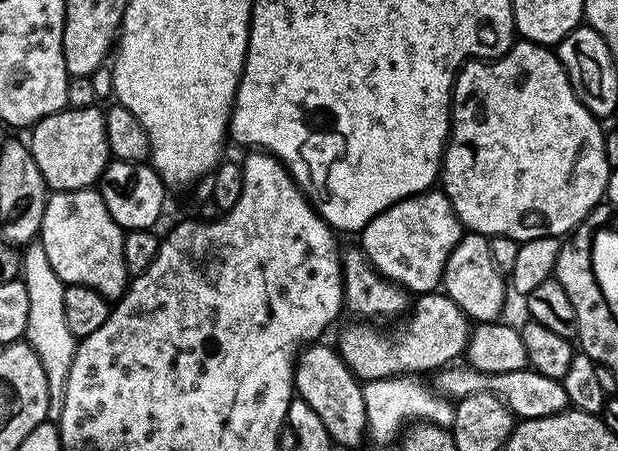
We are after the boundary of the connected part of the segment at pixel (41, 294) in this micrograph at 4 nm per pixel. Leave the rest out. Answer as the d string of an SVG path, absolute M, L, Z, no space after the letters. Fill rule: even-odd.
M34 241L24 248L23 258L19 263L19 278L27 289L27 329L23 339L43 361L43 373L47 373L47 393L49 404L47 413L49 419L60 420L63 413L63 397L67 389L67 377L71 373L71 361L75 361L77 340L67 329L67 320L63 313L63 293L67 284L51 269L51 261L47 261L47 252L39 241ZM25 254L25 255L24 255Z

